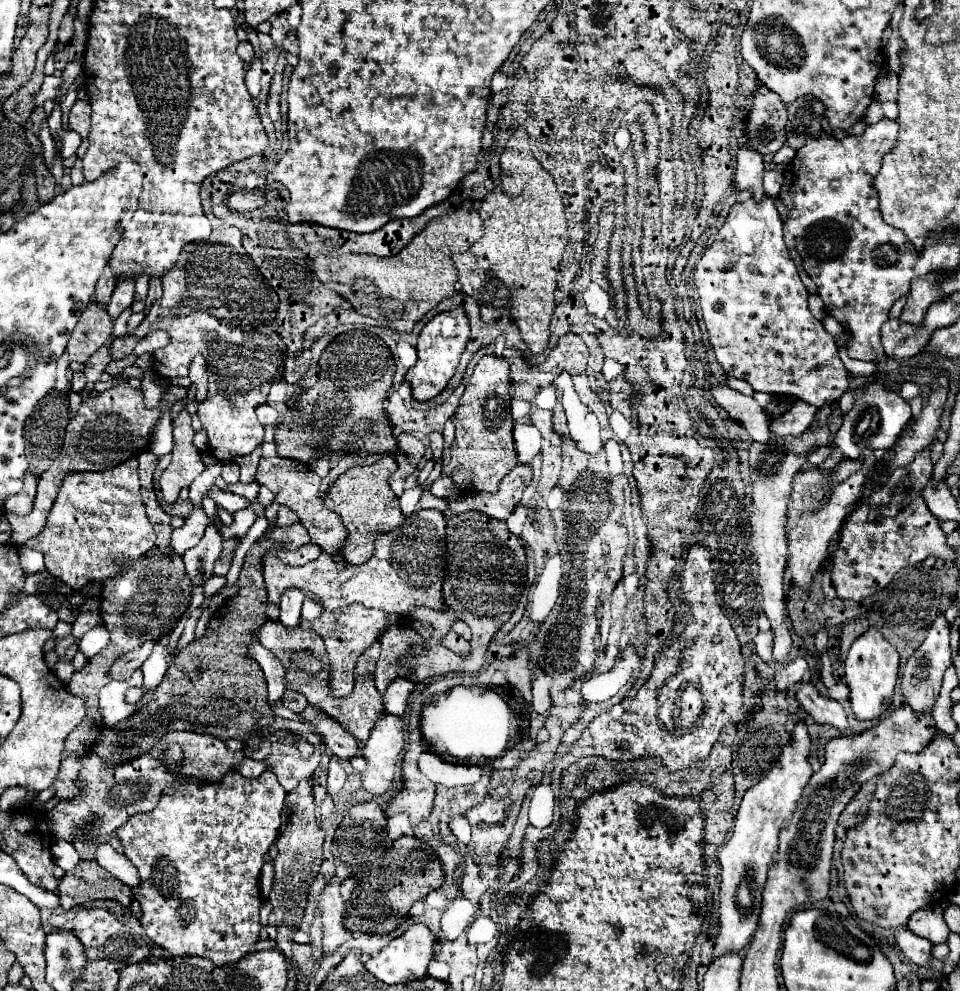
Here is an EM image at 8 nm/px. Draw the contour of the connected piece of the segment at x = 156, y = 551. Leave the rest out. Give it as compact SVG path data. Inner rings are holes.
M144 450L144 452L138 454L138 462L140 462L142 500L144 500L144 506L146 506L148 520L152 522L154 532L156 532L156 544L154 544L152 550L148 550L142 556L142 560L136 560L136 564L132 564L132 568L128 568L128 572L124 572L124 576L108 578L108 580L102 582L100 614L102 614L106 630L110 632L110 644L100 654L90 658L86 662L86 666L80 672L76 672L72 676L72 680L68 682L68 692L72 696L82 698L86 704L96 702L100 688L106 684L106 676L108 676L112 664L120 656L140 648L140 644L144 644L146 640L154 640L154 638L168 634L176 626L178 618L186 612L186 608L190 604L192 584L190 584L190 580L184 572L182 558L170 546L170 534L172 534L170 520L172 520L172 516L168 516L162 510L162 506L158 504L156 490L154 490L154 484L152 484L152 474L154 474L154 468L156 468L156 456L152 456L152 452Z

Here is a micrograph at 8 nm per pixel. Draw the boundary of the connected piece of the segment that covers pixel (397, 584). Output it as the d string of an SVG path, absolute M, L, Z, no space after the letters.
M420 508L414 514L406 516L404 524L400 524L398 528L394 528L386 534L380 534L376 538L376 550L374 550L372 558L368 562L360 564L360 566L352 566L352 564L342 566L342 564L334 562L324 552L318 556L318 560L312 560L304 566L290 566L290 564L284 564L278 558L280 546L274 544L272 550L268 550L262 558L262 574L264 574L268 604L278 606L286 588L298 588L308 598L318 596L326 610L344 610L350 604L362 604L366 608L382 608L390 614L396 612L396 614L402 614L402 616L408 616L410 608L414 608L414 606L424 606L424 608L444 612L448 608L448 604L442 598L442 582L444 582L444 574L446 574L446 540L444 540L444 532L446 532L446 520L444 520L442 512Z

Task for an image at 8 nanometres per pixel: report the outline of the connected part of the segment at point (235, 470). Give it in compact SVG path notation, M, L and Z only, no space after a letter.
M226 463L222 469L222 478L228 484L237 483L239 481L240 469L237 464L234 463Z

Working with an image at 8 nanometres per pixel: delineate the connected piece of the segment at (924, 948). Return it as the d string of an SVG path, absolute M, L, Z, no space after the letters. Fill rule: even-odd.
M906 924L894 928L894 942L896 946L904 952L904 956L914 962L920 968L930 968L930 960L932 960L932 942L928 938L922 938L918 934L914 934Z

